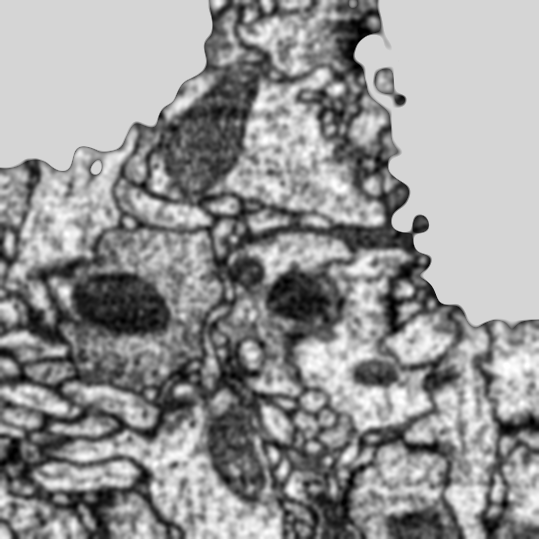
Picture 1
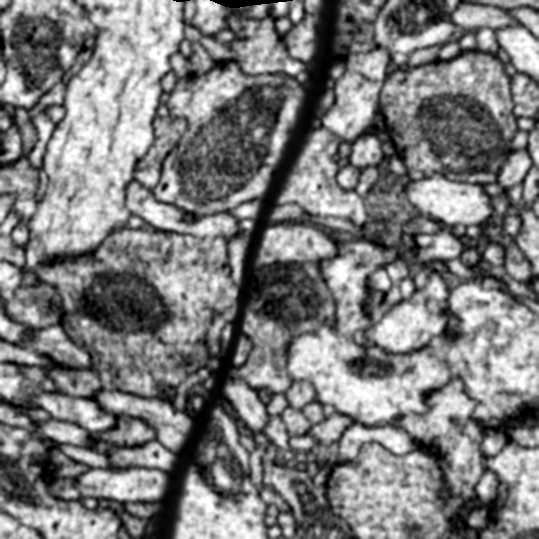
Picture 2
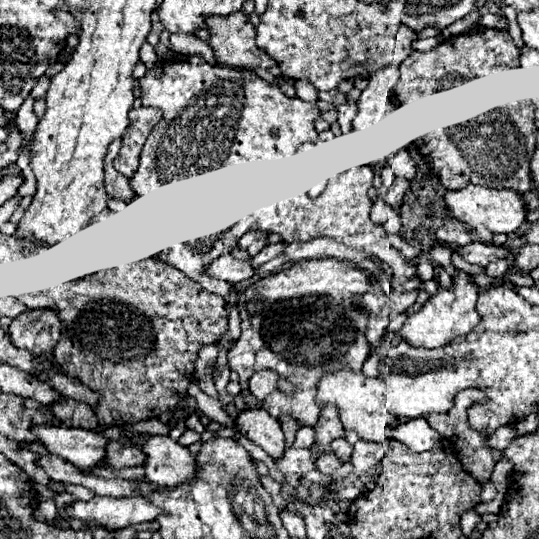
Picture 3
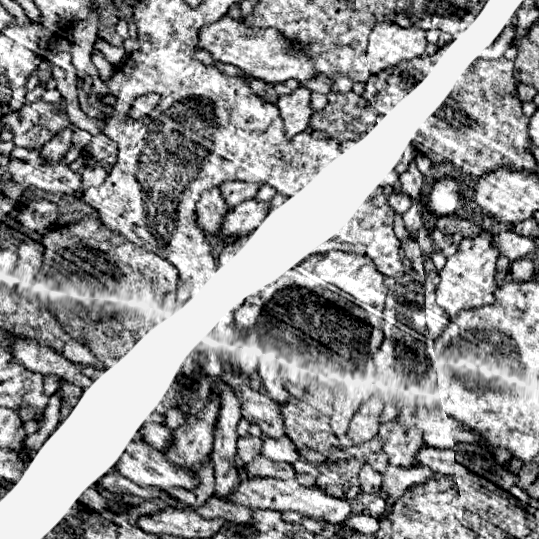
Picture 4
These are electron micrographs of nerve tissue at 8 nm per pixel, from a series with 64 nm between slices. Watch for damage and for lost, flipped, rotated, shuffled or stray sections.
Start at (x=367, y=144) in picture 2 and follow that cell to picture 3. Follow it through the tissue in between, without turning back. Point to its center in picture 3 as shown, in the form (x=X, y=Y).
(x=400, y=166)

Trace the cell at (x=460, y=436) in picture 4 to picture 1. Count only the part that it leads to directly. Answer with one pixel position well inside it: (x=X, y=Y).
(x=333, y=440)

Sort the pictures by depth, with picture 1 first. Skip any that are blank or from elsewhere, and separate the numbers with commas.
1, 2, 3, 4

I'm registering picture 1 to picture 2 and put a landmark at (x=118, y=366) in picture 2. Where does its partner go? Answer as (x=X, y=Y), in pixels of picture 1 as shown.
(x=101, y=361)

